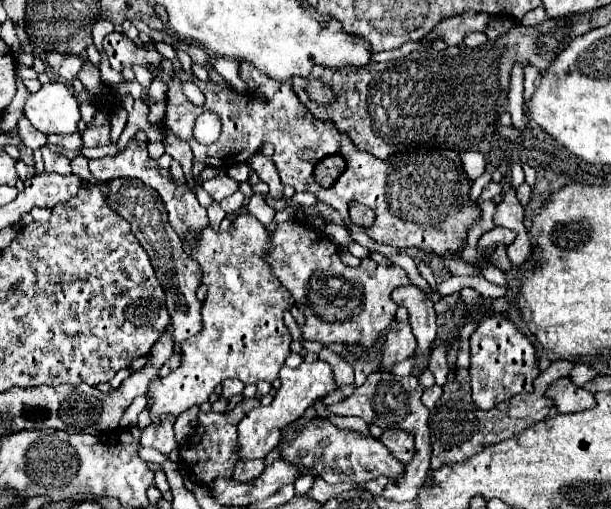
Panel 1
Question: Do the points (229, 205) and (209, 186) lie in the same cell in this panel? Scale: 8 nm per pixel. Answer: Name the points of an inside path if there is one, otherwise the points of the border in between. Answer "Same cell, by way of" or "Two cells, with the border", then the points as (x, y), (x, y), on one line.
Two cells, with the border (219, 202), (221, 202), (225, 197), (229, 197), (229, 195), (232, 195), (235, 191), (239, 190)

